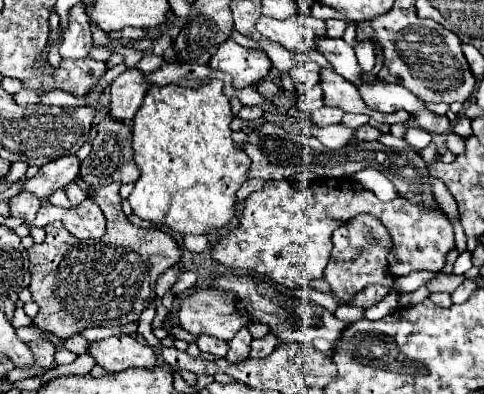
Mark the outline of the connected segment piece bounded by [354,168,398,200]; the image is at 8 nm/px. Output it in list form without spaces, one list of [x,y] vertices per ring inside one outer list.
[[[364,168],[364,170],[360,170],[354,178],[356,178],[356,182],[360,182],[366,190],[372,190],[380,200],[394,200],[394,198],[398,198],[392,182],[390,182],[382,172],[378,172],[378,170],[374,170],[374,168]]]

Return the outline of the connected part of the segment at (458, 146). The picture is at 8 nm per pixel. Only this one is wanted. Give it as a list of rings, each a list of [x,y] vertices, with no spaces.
[[[450,132],[448,138],[446,138],[446,146],[448,146],[448,150],[452,154],[462,154],[462,150],[464,150],[464,138],[454,134],[454,132]]]

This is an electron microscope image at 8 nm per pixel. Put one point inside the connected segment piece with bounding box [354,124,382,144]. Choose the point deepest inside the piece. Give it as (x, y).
(364, 133)

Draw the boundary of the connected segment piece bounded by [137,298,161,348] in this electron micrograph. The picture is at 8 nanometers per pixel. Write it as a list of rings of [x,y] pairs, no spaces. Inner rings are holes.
[[[155,298],[146,310],[142,312],[139,320],[138,320],[138,328],[137,332],[144,337],[144,339],[147,341],[151,347],[160,347],[161,343],[158,338],[155,337],[153,334],[153,329],[152,329],[152,321],[155,317],[156,313],[156,306],[158,304],[159,300]]]

